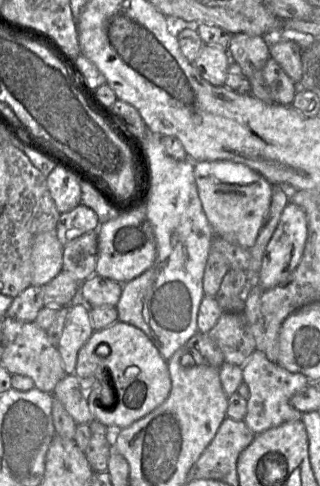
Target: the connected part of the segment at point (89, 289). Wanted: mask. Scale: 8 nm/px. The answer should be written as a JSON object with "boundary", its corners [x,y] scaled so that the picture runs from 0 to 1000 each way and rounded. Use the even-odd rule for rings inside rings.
{"boundary":[[[300,562],[259,578],[250,595],[275,632],[363,630],[381,605],[381,584]]]}

